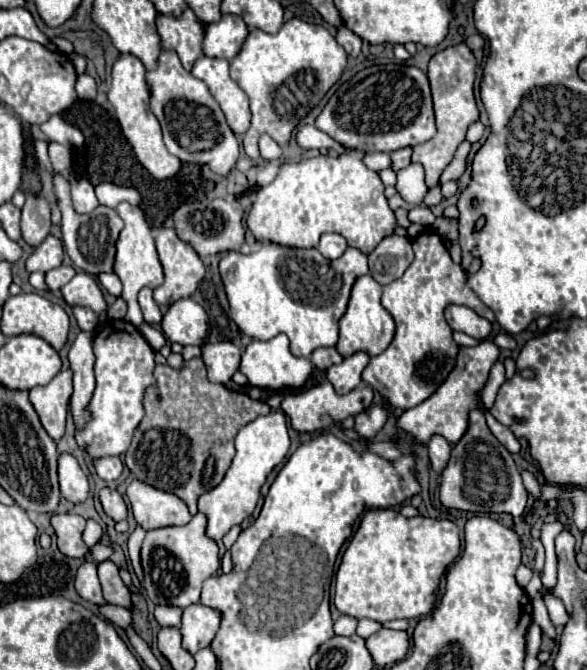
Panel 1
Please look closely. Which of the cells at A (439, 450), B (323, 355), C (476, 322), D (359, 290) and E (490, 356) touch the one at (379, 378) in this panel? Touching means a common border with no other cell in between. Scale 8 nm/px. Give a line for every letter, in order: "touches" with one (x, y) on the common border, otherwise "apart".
A: apart
B: apart
C: touches (456, 304)
D: touches (394, 322)
E: touches (440, 385)

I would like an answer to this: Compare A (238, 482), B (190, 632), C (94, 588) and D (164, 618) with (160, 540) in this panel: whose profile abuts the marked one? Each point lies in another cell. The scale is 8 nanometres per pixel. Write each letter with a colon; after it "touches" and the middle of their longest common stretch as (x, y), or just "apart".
A: touches (206, 526)
B: touches (191, 604)
C: apart
D: touches (170, 605)

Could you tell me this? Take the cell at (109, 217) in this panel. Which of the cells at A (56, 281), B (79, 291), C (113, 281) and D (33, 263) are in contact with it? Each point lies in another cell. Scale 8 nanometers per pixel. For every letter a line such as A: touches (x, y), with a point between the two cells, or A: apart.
A: touches (73, 265)
B: touches (88, 272)
C: touches (104, 272)
D: touches (63, 249)

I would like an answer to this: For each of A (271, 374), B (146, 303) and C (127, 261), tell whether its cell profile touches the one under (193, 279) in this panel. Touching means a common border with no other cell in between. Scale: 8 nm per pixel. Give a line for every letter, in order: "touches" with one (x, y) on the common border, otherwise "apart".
A: apart
B: touches (154, 298)
C: touches (160, 262)

